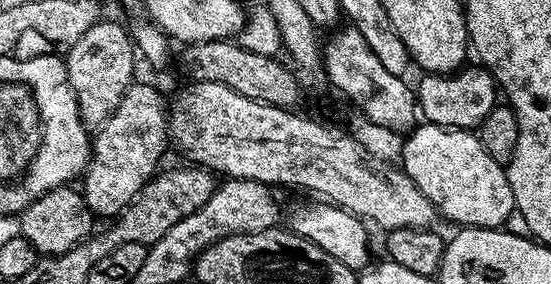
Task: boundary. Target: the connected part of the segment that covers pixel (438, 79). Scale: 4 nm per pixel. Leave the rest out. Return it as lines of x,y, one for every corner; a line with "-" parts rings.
463,66
457,72
445,74
426,74
416,84
416,103
421,119
427,124
441,128
464,128
477,130
492,114
495,104
500,100
500,89
494,75
484,67

